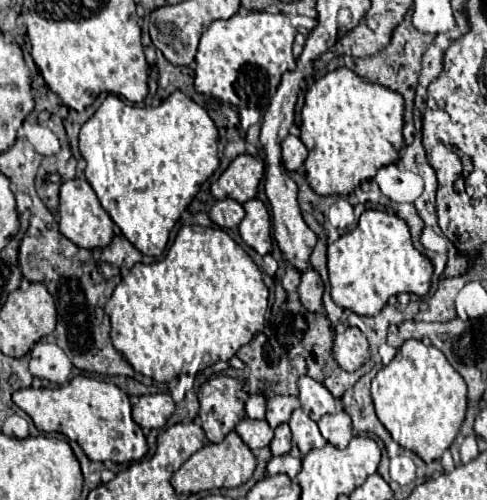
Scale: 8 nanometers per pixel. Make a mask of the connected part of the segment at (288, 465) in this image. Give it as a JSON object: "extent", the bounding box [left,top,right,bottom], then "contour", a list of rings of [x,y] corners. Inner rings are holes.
{"extent":[267,453,301,479],"contour":[[[289,453],[287,455],[281,455],[281,457],[273,457],[267,463],[267,475],[285,473],[285,475],[289,475],[293,479],[299,471],[301,471],[301,459],[295,459]]]}

